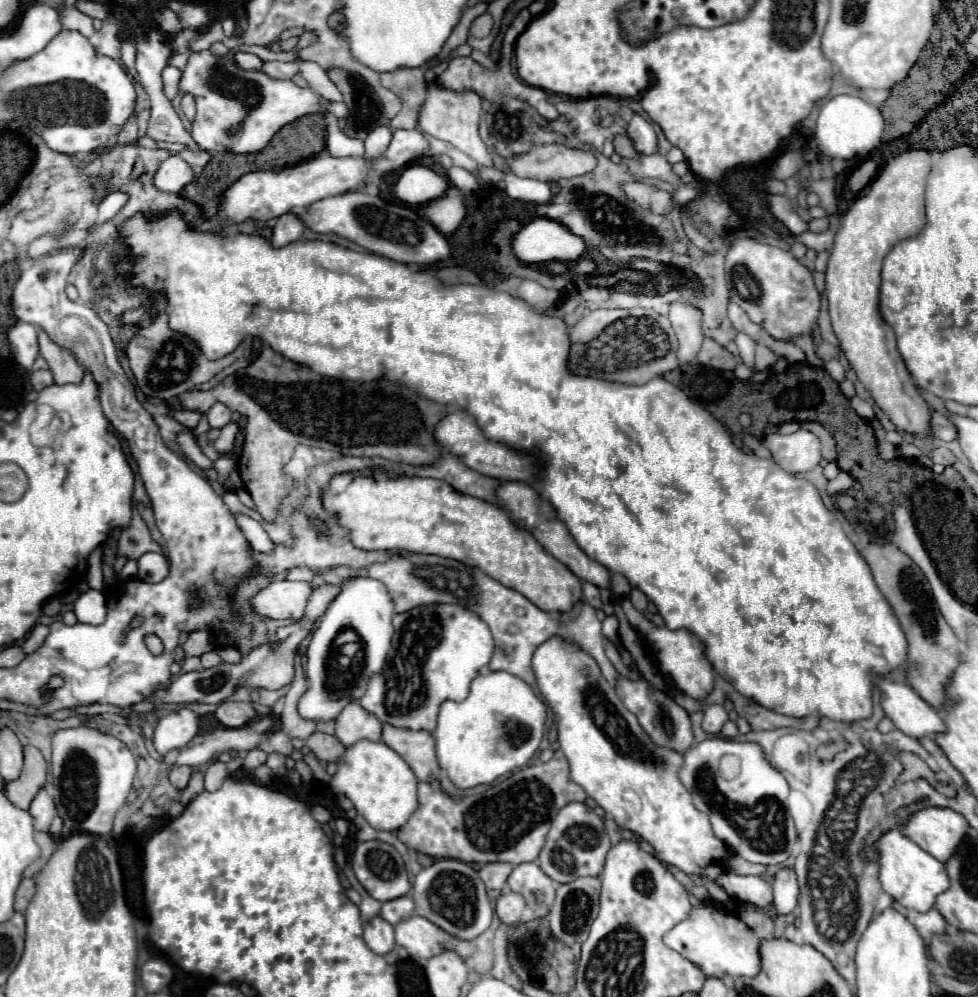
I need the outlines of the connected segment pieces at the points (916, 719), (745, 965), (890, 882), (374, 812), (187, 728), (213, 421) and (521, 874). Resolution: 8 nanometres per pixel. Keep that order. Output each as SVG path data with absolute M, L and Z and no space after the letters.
M875 676L875 682L883 692L881 706L885 714L903 734L921 740L925 736L935 736L947 730L943 718L935 712L935 708L919 698L911 686L889 682L881 676Z
M729 898L725 902L707 900L701 906L691 908L687 920L679 922L665 934L665 942L671 950L683 954L689 962L693 962L707 978L739 978L739 976L755 976L761 970L759 946L763 940L773 938L775 934L775 914L769 914L765 908L739 902Z
M889 830L885 836L877 840L877 850L881 854L881 870L879 880L887 894L891 894L901 906L915 912L929 912L935 904L935 898L943 894L949 886L945 864L935 860L931 854L921 850L915 842L911 842L905 834L899 830Z
M361 740L355 746L347 748L329 786L333 792L345 794L353 802L357 814L361 814L375 830L399 830L407 824L415 812L415 806L419 806L417 778L413 770L407 766L407 762L403 762L403 758L399 758L399 754L395 754L395 750L383 742Z
M187 708L169 712L159 720L153 732L153 744L159 756L165 756L169 750L185 748L197 734L197 716Z
M215 404L209 412L207 412L207 418L209 418L209 426L211 428L223 428L225 424L231 422L231 410L225 406L225 404Z
M527 862L513 868L507 880L507 888L521 894L527 906L535 912L535 916L543 918L549 914L551 902L555 900L557 882L547 878L547 874L539 870L537 862Z

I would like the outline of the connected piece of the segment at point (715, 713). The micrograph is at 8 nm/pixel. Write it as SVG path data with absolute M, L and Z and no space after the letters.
M709 706L703 716L703 730L709 734L719 734L727 722L727 712L723 706Z

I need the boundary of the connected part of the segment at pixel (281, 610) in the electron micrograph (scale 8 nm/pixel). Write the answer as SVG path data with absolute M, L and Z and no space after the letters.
M271 582L253 598L253 608L265 618L299 620L305 614L313 588L311 582Z

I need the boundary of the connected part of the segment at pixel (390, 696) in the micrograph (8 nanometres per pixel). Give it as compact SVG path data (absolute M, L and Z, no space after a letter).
M455 604L419 606L393 618L395 636L391 656L381 674L373 676L359 704L383 724L409 730L435 730L439 706L445 700L461 702L469 694L471 680L493 654L489 626L471 610Z

